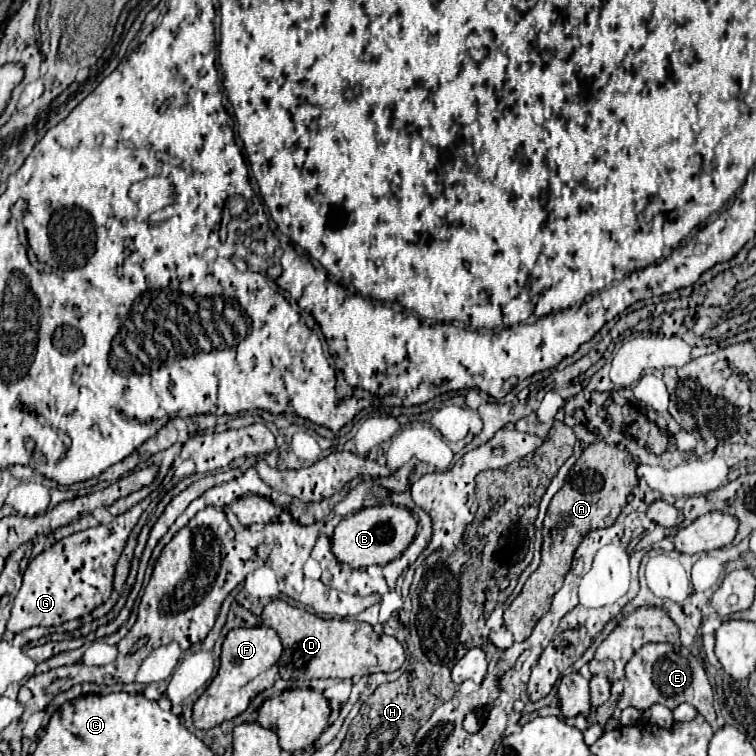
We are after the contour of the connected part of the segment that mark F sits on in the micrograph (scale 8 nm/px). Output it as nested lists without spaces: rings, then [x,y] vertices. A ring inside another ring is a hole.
[[[268,626],[236,628],[228,632],[222,646],[220,670],[206,688],[206,692],[194,704],[194,726],[214,728],[224,720],[232,720],[238,714],[242,714],[256,694],[274,686],[280,654],[282,654],[280,638]]]

